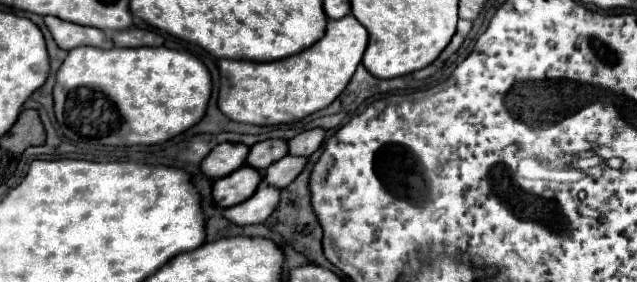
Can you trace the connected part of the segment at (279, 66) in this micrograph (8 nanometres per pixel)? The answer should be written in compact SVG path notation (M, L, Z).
M352 16L328 20L322 40L308 50L276 62L248 62L248 60L218 60L220 92L218 108L236 122L272 126L298 122L312 112L332 104L350 82L356 66L368 44L368 32Z

